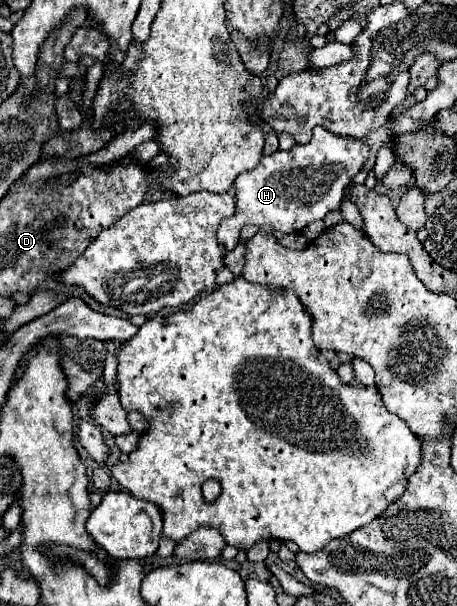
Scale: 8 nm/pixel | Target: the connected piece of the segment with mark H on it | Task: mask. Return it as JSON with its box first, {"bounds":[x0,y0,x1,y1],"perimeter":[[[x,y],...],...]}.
{"bounds":[219,126,369,250],"perimeter":[[[315,126],[313,138],[307,144],[295,144],[289,151],[263,156],[257,168],[243,172],[235,180],[235,216],[225,218],[219,226],[219,242],[233,250],[239,240],[239,230],[247,224],[273,228],[279,232],[301,232],[307,224],[323,220],[343,200],[345,186],[363,168],[369,158],[369,146],[363,140],[335,136],[329,130]]]}

